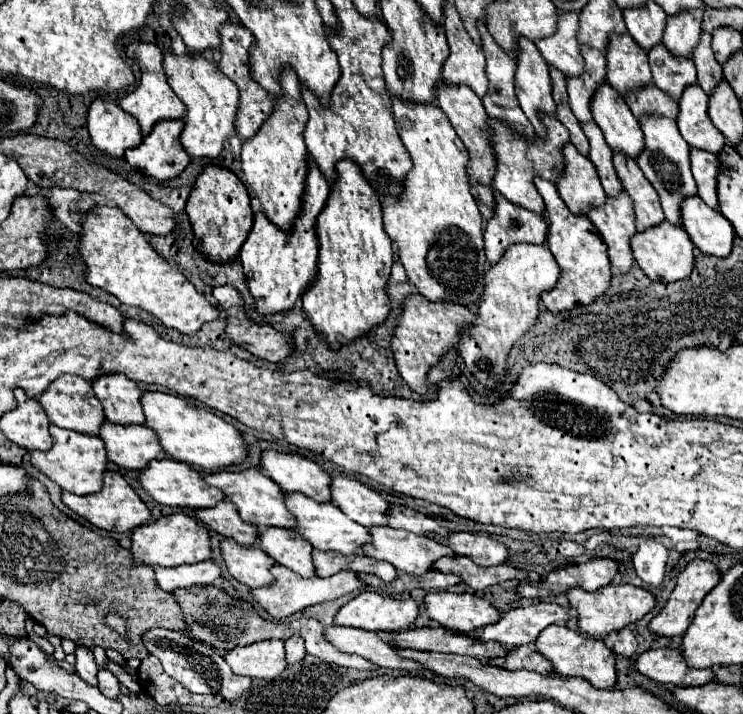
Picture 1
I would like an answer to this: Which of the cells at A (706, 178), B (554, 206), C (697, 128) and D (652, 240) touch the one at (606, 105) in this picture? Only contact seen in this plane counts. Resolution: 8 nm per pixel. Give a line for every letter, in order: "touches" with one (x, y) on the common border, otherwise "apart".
A: apart
B: apart
C: apart
D: apart

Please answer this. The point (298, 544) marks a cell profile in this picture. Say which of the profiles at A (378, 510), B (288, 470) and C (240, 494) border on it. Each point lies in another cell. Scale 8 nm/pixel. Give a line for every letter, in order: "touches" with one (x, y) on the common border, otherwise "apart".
A: apart
B: apart
C: touches (275, 526)

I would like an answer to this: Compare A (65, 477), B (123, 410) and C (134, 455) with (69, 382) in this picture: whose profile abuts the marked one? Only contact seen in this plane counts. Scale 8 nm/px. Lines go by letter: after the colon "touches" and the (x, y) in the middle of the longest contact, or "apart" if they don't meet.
A: touches (73, 429)
B: touches (97, 399)
C: touches (100, 427)

